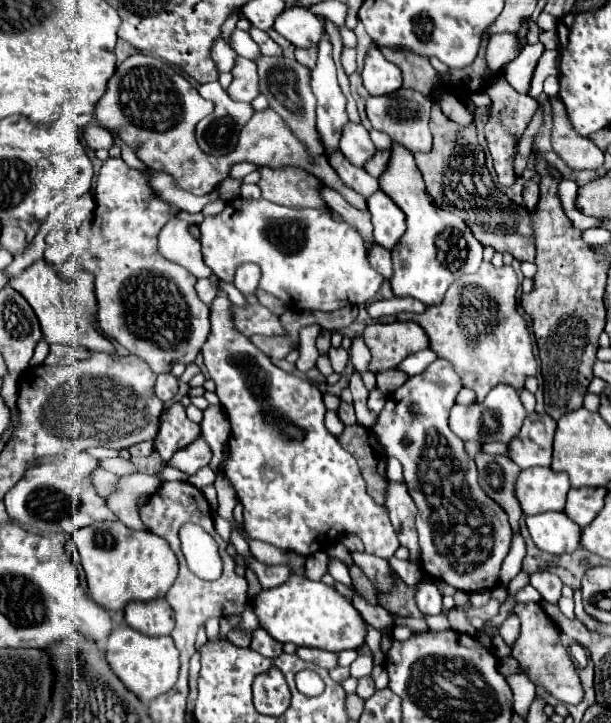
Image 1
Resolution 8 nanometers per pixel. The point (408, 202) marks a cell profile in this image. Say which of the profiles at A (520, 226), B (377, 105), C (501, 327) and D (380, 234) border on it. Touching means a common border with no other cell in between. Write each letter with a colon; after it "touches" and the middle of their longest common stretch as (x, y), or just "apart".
A: touches (443, 207)
B: touches (404, 147)
C: touches (452, 283)
D: touches (400, 209)

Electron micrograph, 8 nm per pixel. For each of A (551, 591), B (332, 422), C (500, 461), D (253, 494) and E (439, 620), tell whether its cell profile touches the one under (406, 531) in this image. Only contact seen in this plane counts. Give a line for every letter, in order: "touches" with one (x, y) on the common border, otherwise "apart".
A: apart
B: apart
C: apart
D: touches (392, 525)
E: apart

